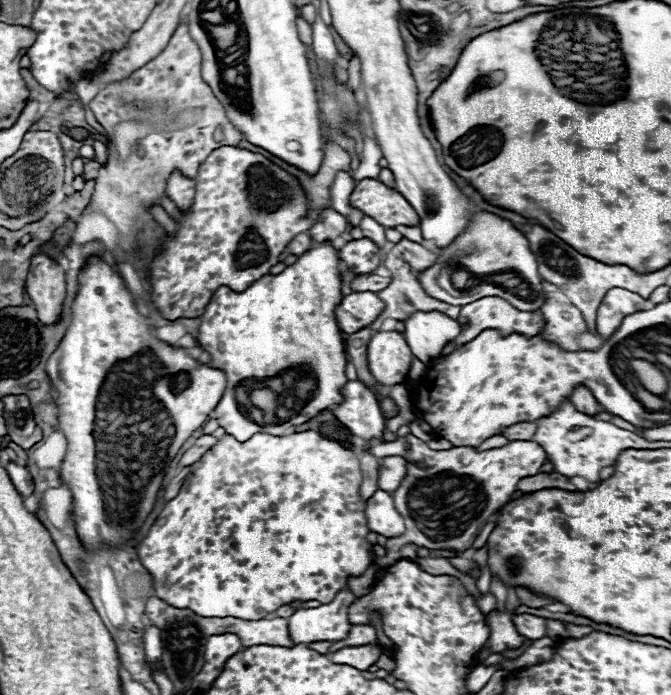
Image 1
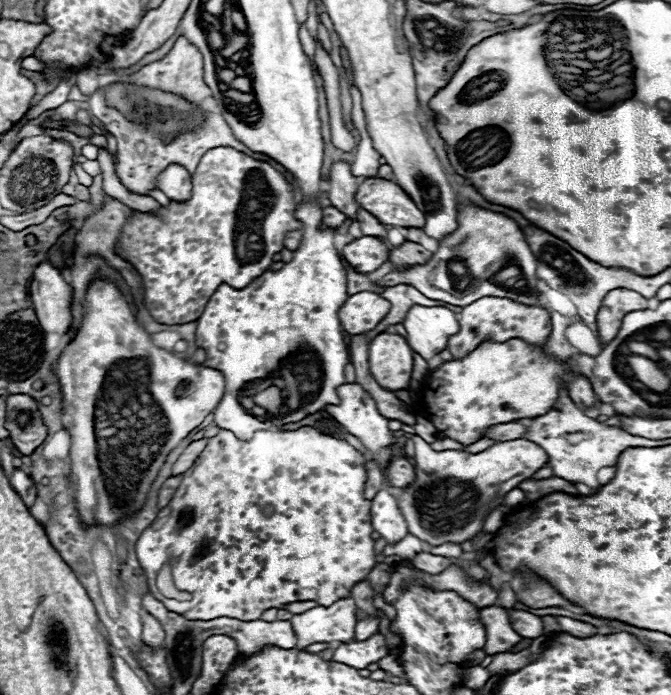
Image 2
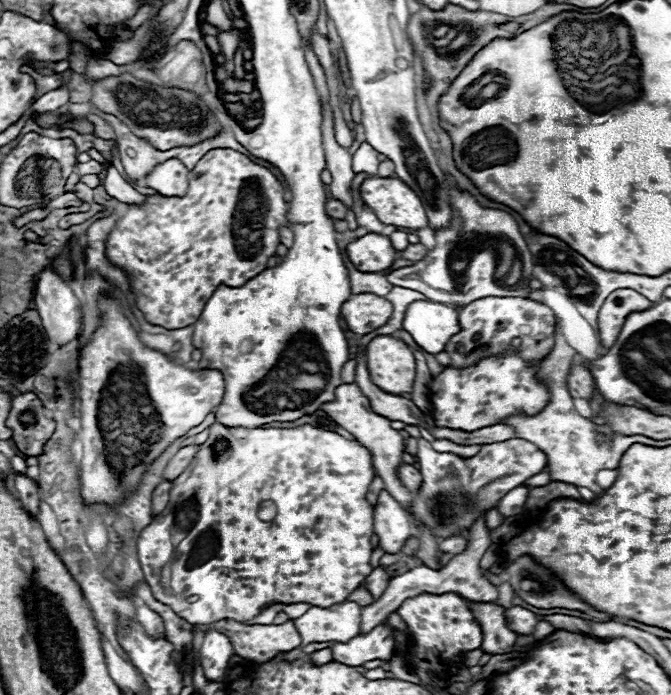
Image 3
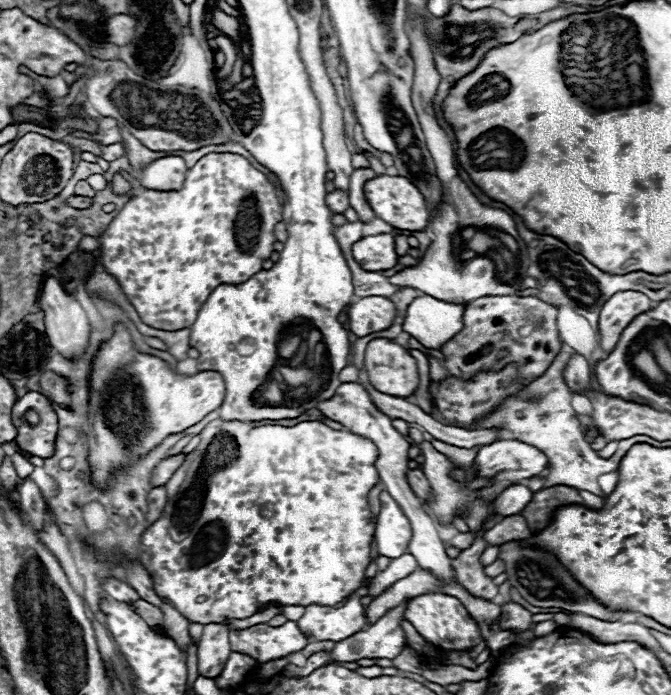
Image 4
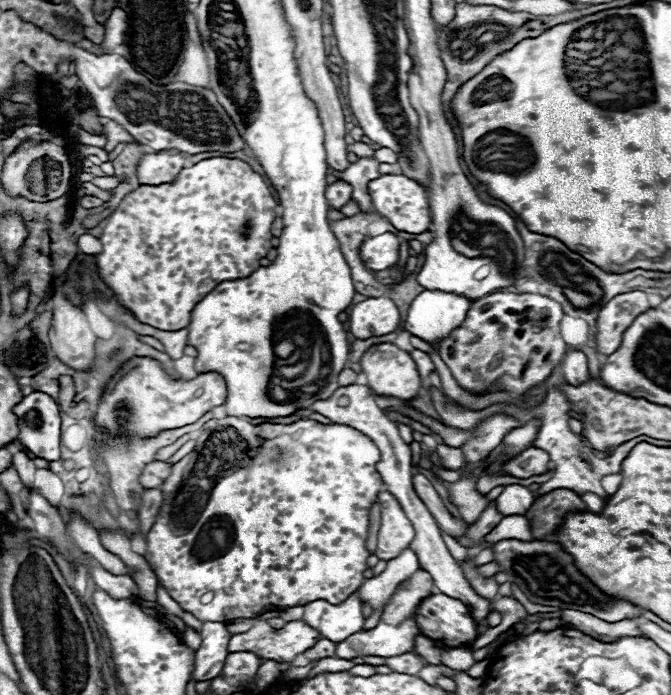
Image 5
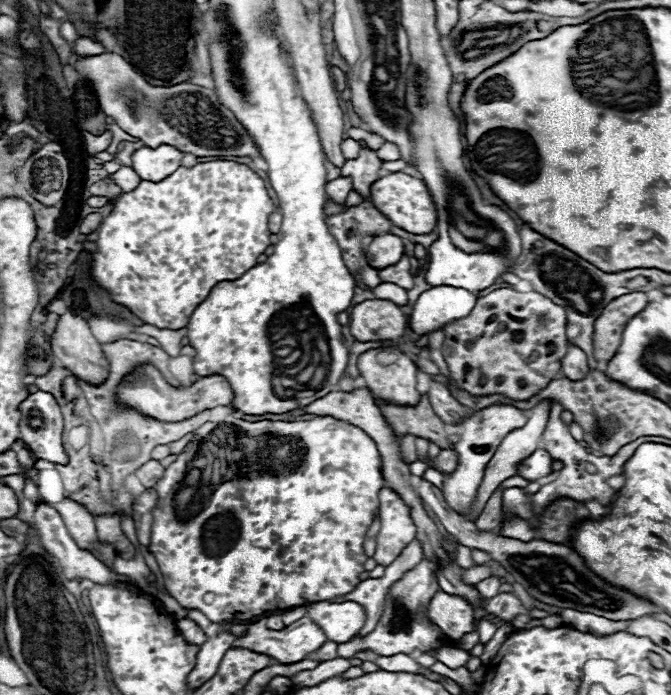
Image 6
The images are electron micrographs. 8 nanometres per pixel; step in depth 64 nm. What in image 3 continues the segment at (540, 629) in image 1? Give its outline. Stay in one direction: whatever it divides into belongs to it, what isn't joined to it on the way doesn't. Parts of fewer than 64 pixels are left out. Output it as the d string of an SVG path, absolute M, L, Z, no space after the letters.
M510 606L510 608L506 608L504 616L506 616L508 628L512 628L516 634L532 634L534 626L538 624L536 614L526 610L526 608L522 608L522 606Z

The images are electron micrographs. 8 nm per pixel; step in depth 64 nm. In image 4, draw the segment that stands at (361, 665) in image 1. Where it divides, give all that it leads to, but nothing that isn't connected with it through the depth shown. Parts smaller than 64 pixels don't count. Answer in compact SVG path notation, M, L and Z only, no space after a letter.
M404 598L400 606L388 610L376 624L362 632L356 632L348 640L336 642L332 650L332 660L338 662L358 662L362 658L396 658L406 648L406 634L400 626L406 606L412 598Z

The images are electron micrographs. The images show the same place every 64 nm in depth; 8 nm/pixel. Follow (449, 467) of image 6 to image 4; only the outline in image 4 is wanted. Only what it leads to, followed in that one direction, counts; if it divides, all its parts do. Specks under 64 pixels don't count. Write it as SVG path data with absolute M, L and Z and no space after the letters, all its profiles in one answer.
M434 440L432 446L438 450L438 452L444 452L444 456L448 456L448 460L452 460L456 466L460 468L470 468L474 458L476 458L476 452L474 450L468 450L468 448L456 448L456 446L450 446L446 442L440 442L440 440Z

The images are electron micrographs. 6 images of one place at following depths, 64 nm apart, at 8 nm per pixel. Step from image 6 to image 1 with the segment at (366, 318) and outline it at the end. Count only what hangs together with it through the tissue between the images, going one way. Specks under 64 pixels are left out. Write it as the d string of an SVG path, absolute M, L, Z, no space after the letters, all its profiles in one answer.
M352 292L344 296L336 308L336 320L342 332L352 334L364 326L370 326L382 310L384 302L376 292Z

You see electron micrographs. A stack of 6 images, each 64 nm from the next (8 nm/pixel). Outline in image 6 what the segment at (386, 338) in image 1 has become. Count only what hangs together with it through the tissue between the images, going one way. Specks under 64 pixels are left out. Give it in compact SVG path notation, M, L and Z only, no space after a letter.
M374 348L358 358L360 376L366 380L368 390L386 402L394 402L396 406L416 406L420 400L420 392L416 390L418 384L418 368L414 362L398 350L392 350L398 356L392 364L384 366L376 360L378 352L386 348Z

